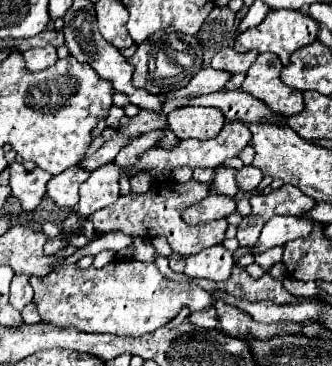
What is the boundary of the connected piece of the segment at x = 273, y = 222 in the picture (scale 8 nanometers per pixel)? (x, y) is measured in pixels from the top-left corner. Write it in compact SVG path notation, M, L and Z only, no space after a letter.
M274 216L264 224L258 242L250 248L250 254L262 254L262 252L282 246L294 238L306 238L314 224L316 224L314 220L302 220L296 216L294 218Z

